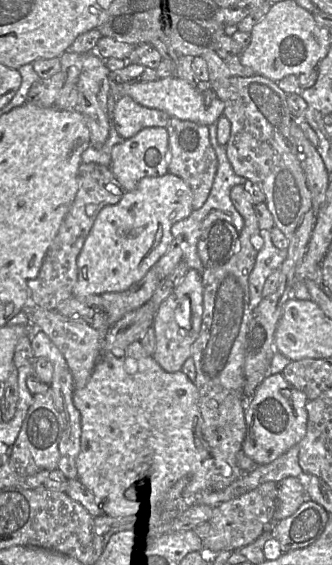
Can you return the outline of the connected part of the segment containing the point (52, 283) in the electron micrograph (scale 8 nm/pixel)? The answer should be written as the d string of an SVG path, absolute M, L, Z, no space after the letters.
M81 163L78 186L75 200L47 250L39 274L30 283L30 302L47 310L55 310L61 301L73 296L78 276L77 258L98 214L105 206L117 204L125 193L110 167L95 163Z

